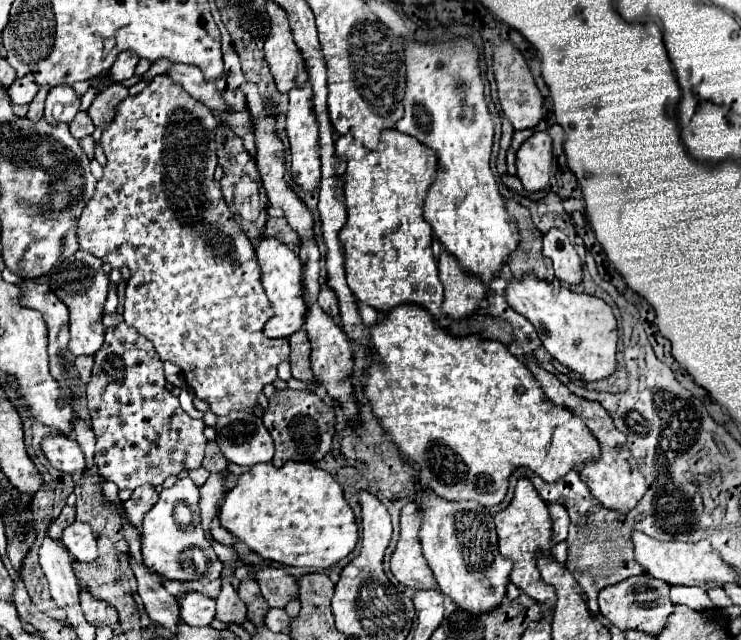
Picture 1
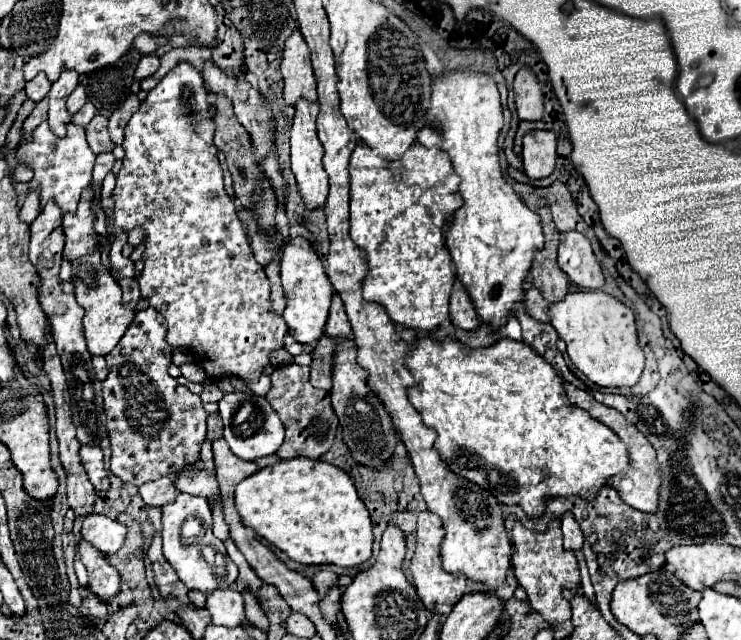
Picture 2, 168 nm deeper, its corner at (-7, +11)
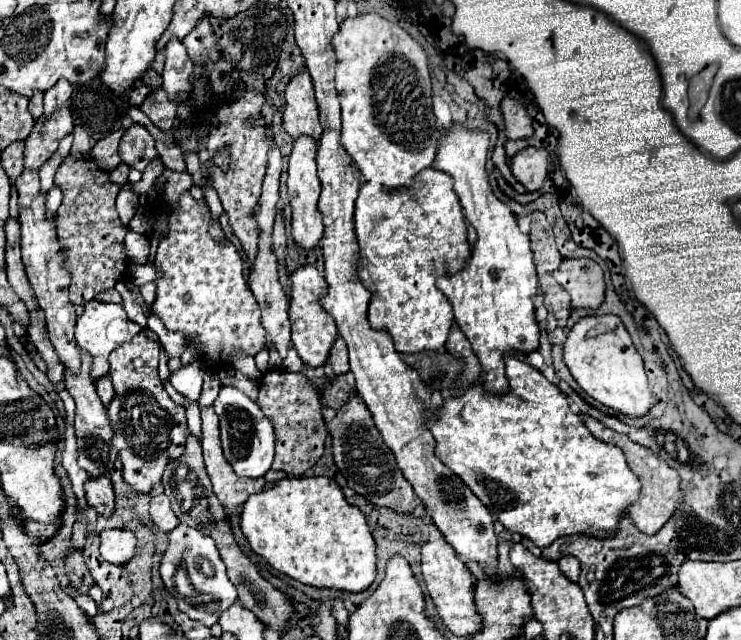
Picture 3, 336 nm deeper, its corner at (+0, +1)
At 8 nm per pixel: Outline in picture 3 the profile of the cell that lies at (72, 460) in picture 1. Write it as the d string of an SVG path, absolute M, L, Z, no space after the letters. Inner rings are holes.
M107 476L89 478L85 482L85 498L101 516L111 516L115 494Z

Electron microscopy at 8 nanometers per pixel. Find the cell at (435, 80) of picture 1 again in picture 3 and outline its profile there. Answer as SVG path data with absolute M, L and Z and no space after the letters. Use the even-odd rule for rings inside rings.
M455 122L449 130L441 132L435 170L447 172L455 180L455 192L461 200L467 222L475 228L477 240L471 248L471 256L463 270L451 276L437 278L439 290L453 306L455 320L463 334L469 338L481 366L487 392L505 392L507 378L503 366L503 354L509 350L531 352L539 346L539 326L535 320L533 296L539 292L537 270L533 264L533 252L529 236L519 232L515 214L511 208L497 200L485 170L489 150L489 132L473 130L467 124Z

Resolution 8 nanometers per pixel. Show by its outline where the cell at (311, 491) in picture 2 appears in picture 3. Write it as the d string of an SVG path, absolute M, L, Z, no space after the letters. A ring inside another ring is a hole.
M283 478L273 486L251 494L241 504L241 530L255 554L263 556L279 572L311 586L361 592L375 580L375 542L359 508L351 506L339 486L321 478Z

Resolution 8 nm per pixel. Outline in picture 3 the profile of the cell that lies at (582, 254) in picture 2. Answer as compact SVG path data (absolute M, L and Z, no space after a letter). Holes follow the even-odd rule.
M563 258L561 266L553 274L555 274L555 280L569 292L573 308L601 306L603 296L605 296L605 282L603 282L603 270L597 262L593 262L589 258Z

